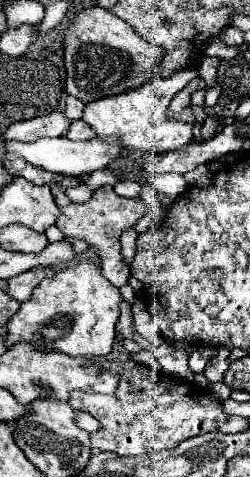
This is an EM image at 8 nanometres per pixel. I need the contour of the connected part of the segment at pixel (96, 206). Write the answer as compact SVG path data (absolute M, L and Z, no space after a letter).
M53 183L51 185L51 193L61 209L61 217L57 219L57 227L65 233L65 237L77 237L77 239L83 239L87 241L101 257L101 263L103 263L103 273L105 277L115 285L115 287L123 287L129 279L129 267L123 263L123 257L121 257L121 245L119 245L119 237L123 231L131 229L145 213L147 213L147 207L145 207L145 201L140 197L125 198L117 195L113 191L111 185L103 185L99 187L93 197L85 203L73 203L67 195L65 195L65 189L61 183Z

